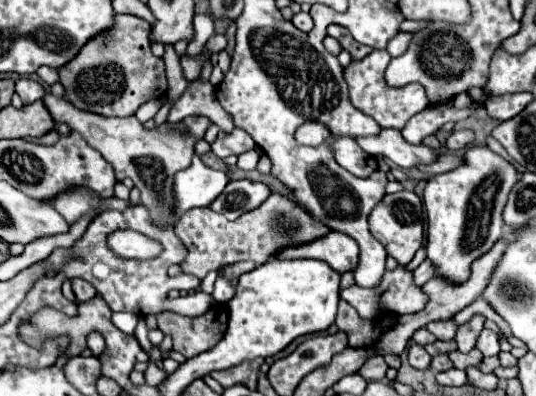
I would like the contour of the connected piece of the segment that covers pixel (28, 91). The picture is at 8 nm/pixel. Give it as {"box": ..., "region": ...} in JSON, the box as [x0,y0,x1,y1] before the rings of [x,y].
{"box":[16,79,46,105],"region":[[[32,79],[16,81],[16,93],[20,95],[24,105],[30,105],[30,103],[34,103],[34,101],[38,101],[38,99],[42,99],[46,95],[44,87],[40,83],[32,81]]]}

